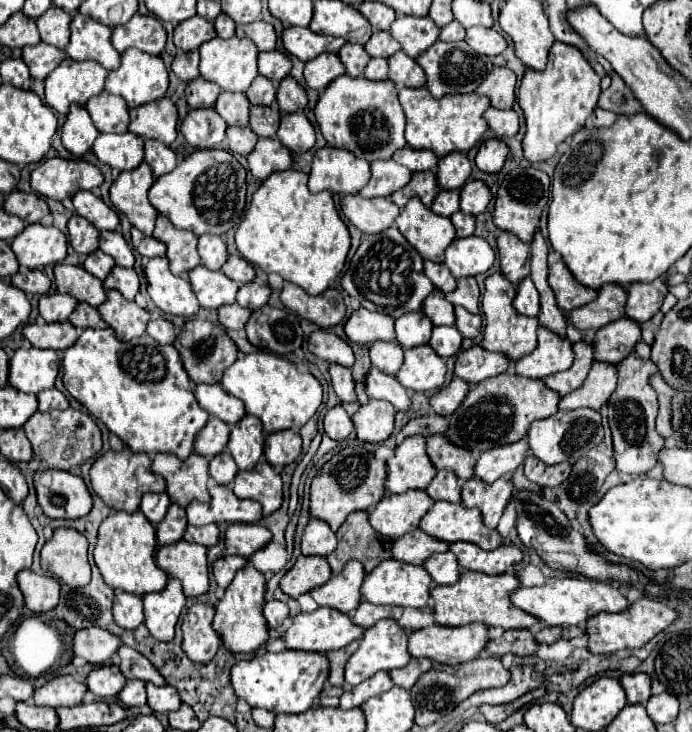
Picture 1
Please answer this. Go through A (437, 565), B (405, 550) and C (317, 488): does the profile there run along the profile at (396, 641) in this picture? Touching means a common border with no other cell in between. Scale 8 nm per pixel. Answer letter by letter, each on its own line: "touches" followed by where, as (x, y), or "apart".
A: apart
B: apart
C: apart

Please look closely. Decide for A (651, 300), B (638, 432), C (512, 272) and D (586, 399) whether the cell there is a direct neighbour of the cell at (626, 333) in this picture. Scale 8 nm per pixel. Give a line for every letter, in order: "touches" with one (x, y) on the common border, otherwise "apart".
A: touches (633, 320)
B: touches (624, 358)
C: apart
D: touches (605, 362)

